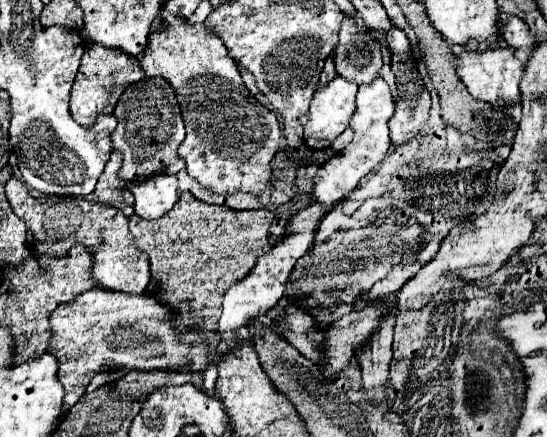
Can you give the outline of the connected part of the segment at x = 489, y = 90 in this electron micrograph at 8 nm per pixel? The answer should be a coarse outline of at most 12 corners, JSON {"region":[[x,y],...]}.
{"region":[[508,46],[480,52],[454,60],[460,82],[492,106],[520,102],[524,66]]}

